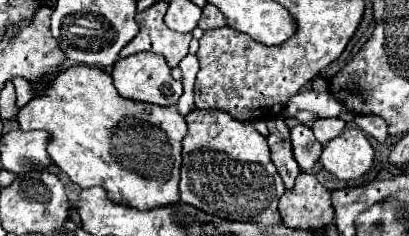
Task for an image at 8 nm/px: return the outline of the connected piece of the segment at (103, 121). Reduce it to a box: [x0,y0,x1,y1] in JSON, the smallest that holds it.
[17,67,187,209]

